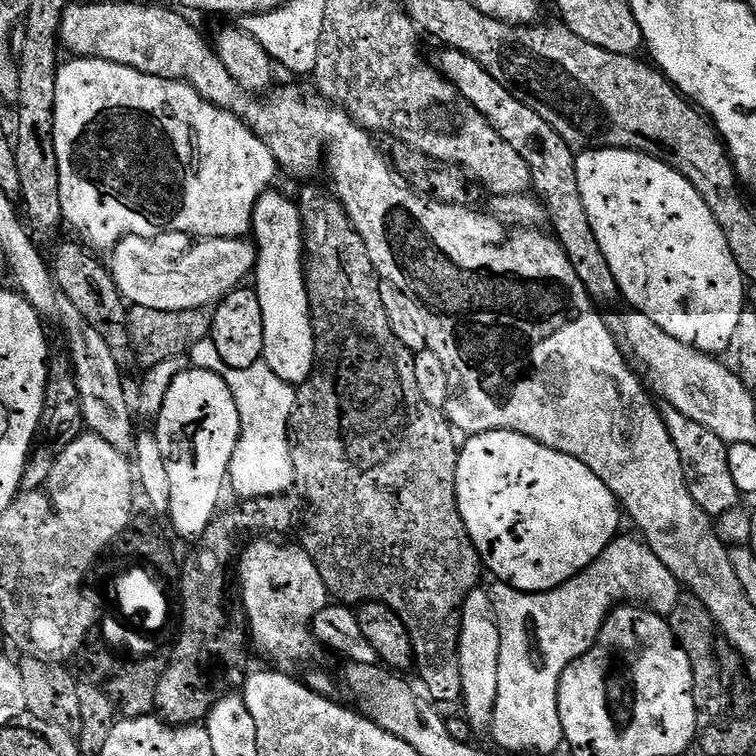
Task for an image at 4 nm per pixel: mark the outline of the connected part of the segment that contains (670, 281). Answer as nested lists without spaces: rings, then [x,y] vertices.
[[[596,146],[593,152],[580,152],[576,158],[576,169],[578,170],[578,190],[582,194],[582,206],[586,206],[586,214],[590,218],[590,226],[594,230],[594,238],[598,238],[598,246],[602,254],[606,254],[606,262],[610,266],[610,274],[614,274],[616,286],[621,297],[628,299],[627,307],[640,312],[650,318],[650,321],[657,323],[666,334],[680,339],[686,344],[691,344],[700,352],[709,354],[724,354],[728,348],[728,343],[737,339],[737,330],[739,319],[746,309],[744,303],[744,284],[746,277],[741,272],[730,246],[726,242],[726,234],[718,226],[710,206],[694,190],[694,186],[687,180],[683,174],[671,167],[662,160],[645,152],[636,152],[632,148],[610,148],[607,146]]]

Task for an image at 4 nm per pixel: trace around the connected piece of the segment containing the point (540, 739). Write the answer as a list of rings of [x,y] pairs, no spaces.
[[[625,534],[617,535],[616,539],[609,542],[606,546],[606,550],[602,550],[602,554],[590,567],[579,572],[574,578],[570,578],[562,586],[550,589],[549,592],[520,592],[516,588],[512,588],[509,584],[503,582],[495,585],[497,588],[496,592],[494,591],[494,607],[496,610],[496,622],[500,625],[500,661],[498,662],[498,692],[496,694],[496,705],[490,717],[490,731],[492,730],[492,736],[496,739],[498,747],[505,748],[508,752],[518,752],[522,748],[534,752],[554,751],[559,744],[562,744],[562,740],[559,735],[556,735],[556,737],[548,733],[548,716],[550,720],[550,710],[555,709],[556,706],[556,691],[560,685],[560,679],[565,670],[569,668],[574,661],[582,654],[586,654],[592,649],[609,612],[615,607],[623,605],[625,602],[648,602],[644,600],[652,600],[651,607],[661,614],[667,613],[676,605],[676,597],[681,595],[682,592],[681,585],[678,583],[676,577],[670,574],[670,570],[666,570],[666,566],[662,566],[658,554],[654,554],[652,547],[643,539],[637,538],[637,540],[635,540],[632,536],[624,535]]]

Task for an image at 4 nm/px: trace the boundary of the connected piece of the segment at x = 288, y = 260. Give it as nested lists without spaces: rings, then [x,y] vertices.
[[[269,190],[260,197],[252,210],[252,231],[256,245],[256,267],[254,269],[254,291],[262,306],[262,330],[264,331],[264,355],[262,360],[270,370],[284,382],[299,386],[312,376],[312,368],[316,365],[316,339],[312,329],[312,315],[308,305],[308,291],[304,281],[304,221],[300,218],[299,207],[292,204],[277,190]]]

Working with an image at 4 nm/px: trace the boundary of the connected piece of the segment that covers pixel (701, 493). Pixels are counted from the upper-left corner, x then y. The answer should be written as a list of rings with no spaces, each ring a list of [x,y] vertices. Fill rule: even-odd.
[[[665,407],[662,412],[666,422],[666,430],[674,442],[680,455],[682,470],[686,478],[686,486],[690,490],[690,498],[703,512],[713,518],[719,518],[741,503],[742,493],[734,482],[734,474],[730,474],[728,461],[729,445],[724,443],[718,434],[709,432],[698,422],[682,414],[677,408]]]

